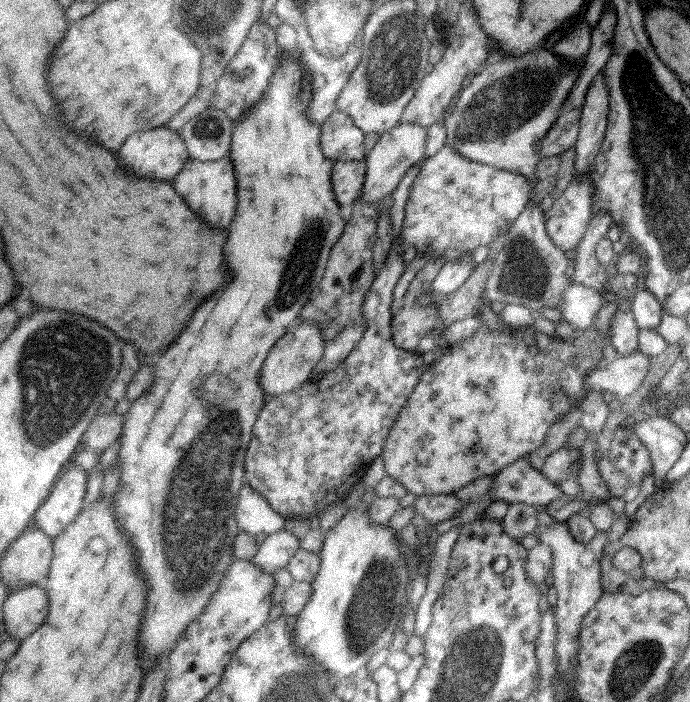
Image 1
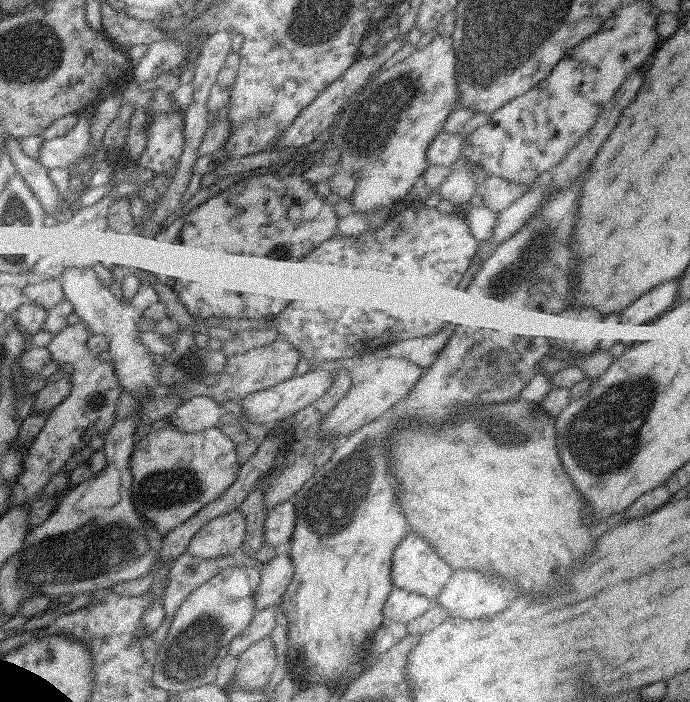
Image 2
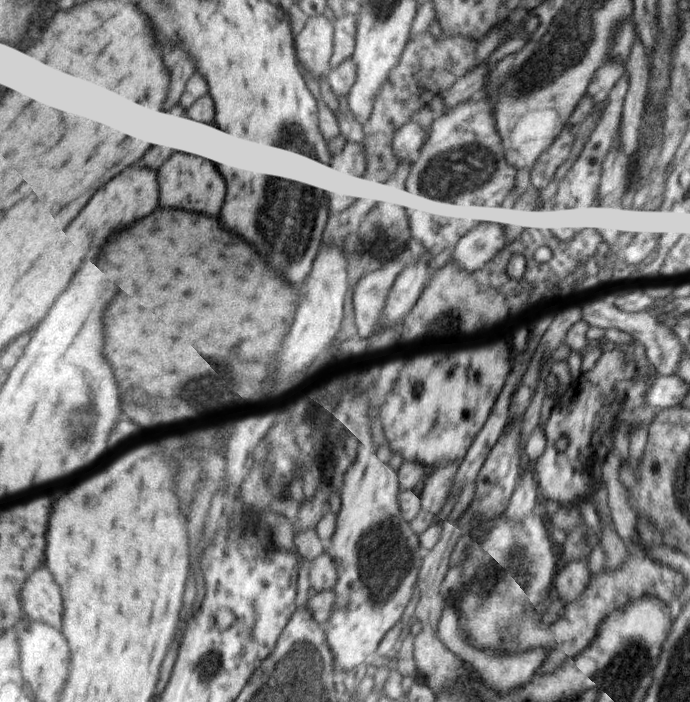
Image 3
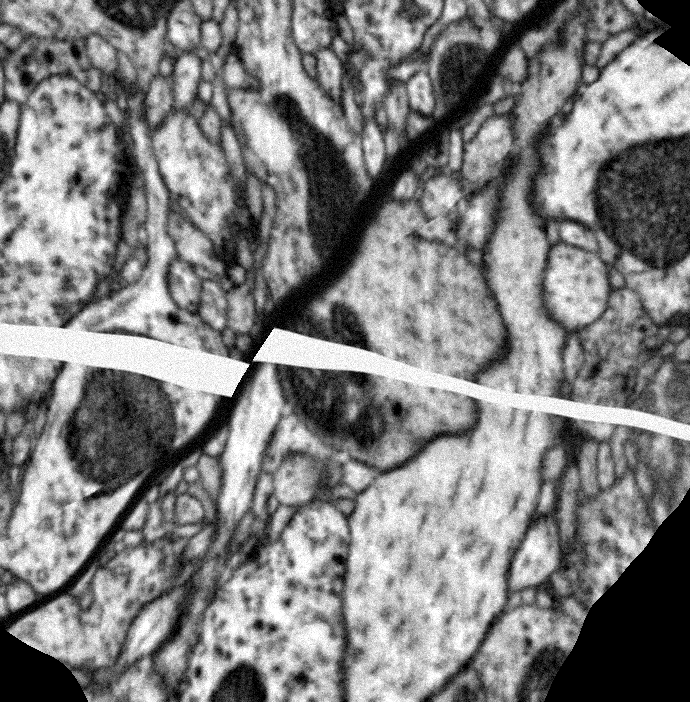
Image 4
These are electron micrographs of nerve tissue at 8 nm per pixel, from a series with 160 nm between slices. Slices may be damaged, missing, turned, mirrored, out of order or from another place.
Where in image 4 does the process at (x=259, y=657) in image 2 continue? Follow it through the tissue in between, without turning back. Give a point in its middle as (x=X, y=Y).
(x=488, y=151)

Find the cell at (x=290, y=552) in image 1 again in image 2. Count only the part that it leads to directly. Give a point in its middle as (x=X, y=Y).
(x=459, y=185)

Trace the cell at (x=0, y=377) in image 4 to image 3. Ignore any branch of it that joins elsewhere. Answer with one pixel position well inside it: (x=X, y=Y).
(x=589, y=427)

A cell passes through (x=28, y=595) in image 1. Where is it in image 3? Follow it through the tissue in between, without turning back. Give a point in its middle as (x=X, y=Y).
(x=46, y=654)

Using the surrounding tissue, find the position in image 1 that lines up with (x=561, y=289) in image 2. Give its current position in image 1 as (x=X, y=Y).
(x=158, y=470)

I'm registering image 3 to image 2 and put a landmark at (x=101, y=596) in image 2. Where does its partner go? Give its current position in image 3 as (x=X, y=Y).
(x=486, y=52)

